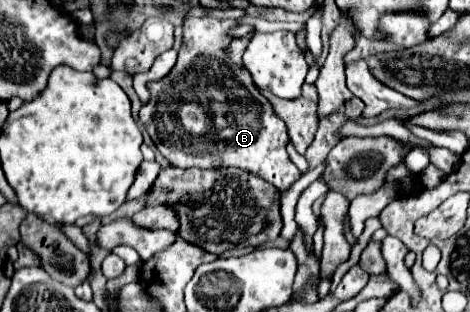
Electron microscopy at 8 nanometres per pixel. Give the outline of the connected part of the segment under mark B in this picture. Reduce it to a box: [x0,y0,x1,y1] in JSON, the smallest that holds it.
[139,19,301,191]

